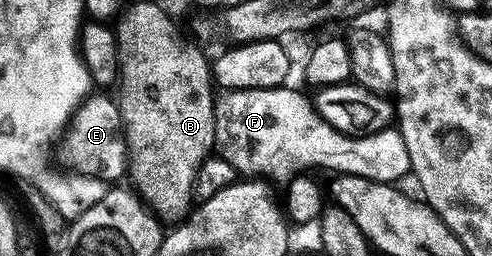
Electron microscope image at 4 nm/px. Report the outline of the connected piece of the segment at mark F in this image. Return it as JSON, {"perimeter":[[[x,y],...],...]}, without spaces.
{"perimeter":[[[284,86],[282,88],[270,88],[269,90],[237,90],[236,92],[224,91],[222,95],[218,97],[215,101],[215,148],[217,149],[218,155],[221,155],[225,158],[225,162],[229,162],[235,167],[236,173],[243,178],[266,178],[268,181],[271,180],[280,180],[280,182],[286,182],[291,179],[292,176],[296,174],[306,173],[308,170],[315,170],[311,168],[328,168],[331,171],[331,174],[342,174],[344,176],[360,176],[361,178],[369,178],[370,180],[380,180],[382,184],[390,184],[392,182],[399,182],[399,179],[404,175],[405,177],[410,173],[411,163],[409,162],[409,150],[405,150],[405,138],[401,138],[398,127],[388,126],[383,128],[379,132],[368,132],[366,134],[348,134],[345,132],[338,132],[331,123],[325,118],[321,118],[321,114],[315,110],[315,105],[310,99],[307,100],[298,92],[297,89],[291,88],[292,86]]]}

